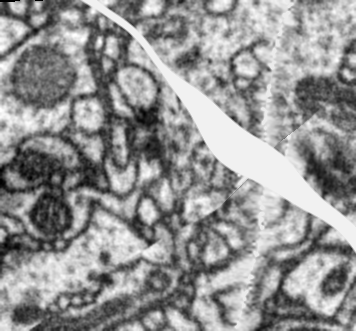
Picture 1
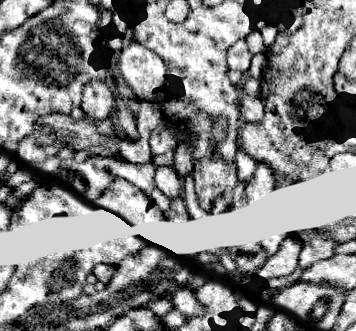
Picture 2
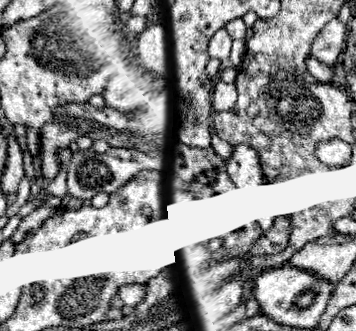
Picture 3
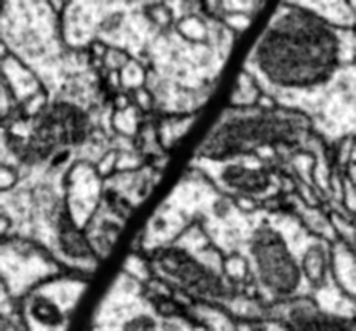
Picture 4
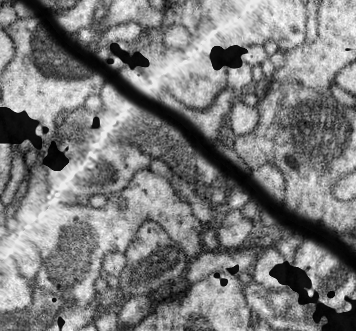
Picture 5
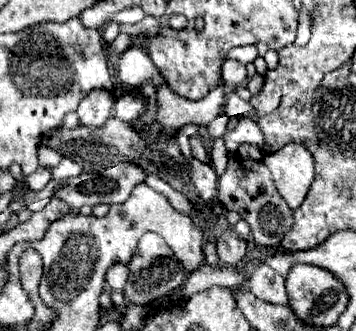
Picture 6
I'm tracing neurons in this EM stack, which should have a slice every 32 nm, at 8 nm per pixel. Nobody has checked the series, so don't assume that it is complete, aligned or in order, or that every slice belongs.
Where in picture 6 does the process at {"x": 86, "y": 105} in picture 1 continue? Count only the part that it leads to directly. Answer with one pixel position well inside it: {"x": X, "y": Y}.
{"x": 95, "y": 110}

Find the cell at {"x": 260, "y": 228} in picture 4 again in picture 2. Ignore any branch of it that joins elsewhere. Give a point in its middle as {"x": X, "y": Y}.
{"x": 53, "y": 267}

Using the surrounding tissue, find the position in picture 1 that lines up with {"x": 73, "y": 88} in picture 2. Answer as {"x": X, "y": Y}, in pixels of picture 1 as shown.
{"x": 64, "y": 108}

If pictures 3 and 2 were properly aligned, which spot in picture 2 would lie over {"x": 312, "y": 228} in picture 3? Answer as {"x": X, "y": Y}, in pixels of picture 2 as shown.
{"x": 319, "y": 251}

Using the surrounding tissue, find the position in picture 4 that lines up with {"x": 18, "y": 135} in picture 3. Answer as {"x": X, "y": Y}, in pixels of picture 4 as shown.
{"x": 350, "y": 146}

